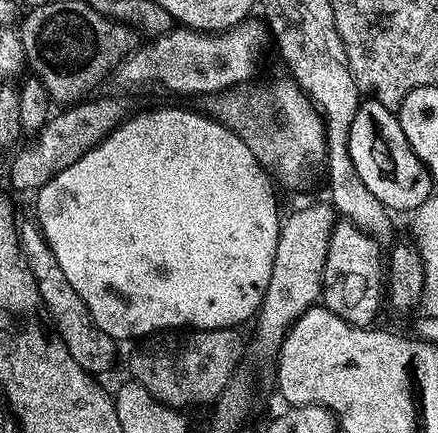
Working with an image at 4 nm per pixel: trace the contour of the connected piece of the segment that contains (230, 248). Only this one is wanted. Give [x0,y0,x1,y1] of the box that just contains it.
[34,109,282,343]

